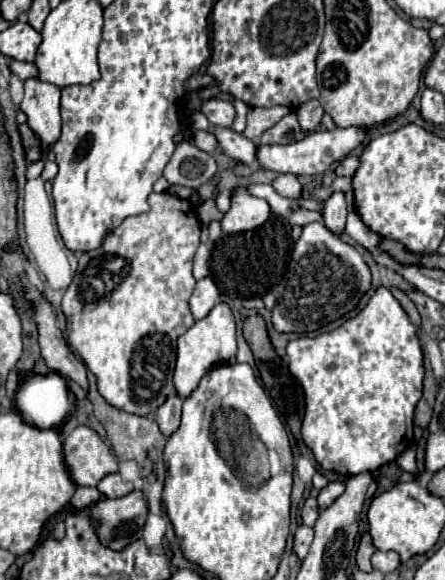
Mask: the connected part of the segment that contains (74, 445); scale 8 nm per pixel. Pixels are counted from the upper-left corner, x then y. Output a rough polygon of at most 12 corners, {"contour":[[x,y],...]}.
{"contour":[[86,426],[64,438],[62,456],[76,486],[118,472],[110,448]]}

